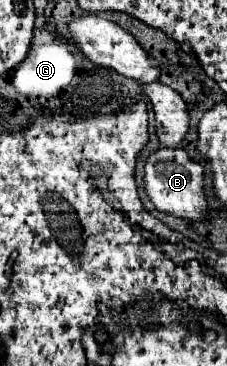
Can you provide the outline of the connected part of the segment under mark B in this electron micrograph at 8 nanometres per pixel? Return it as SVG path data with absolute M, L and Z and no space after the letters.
M163 147L155 151L145 163L145 189L149 193L149 199L155 203L159 211L171 213L175 217L185 217L191 221L203 221L209 217L211 209L205 199L203 179L205 179L205 167L197 161L191 161L183 147L179 149Z

